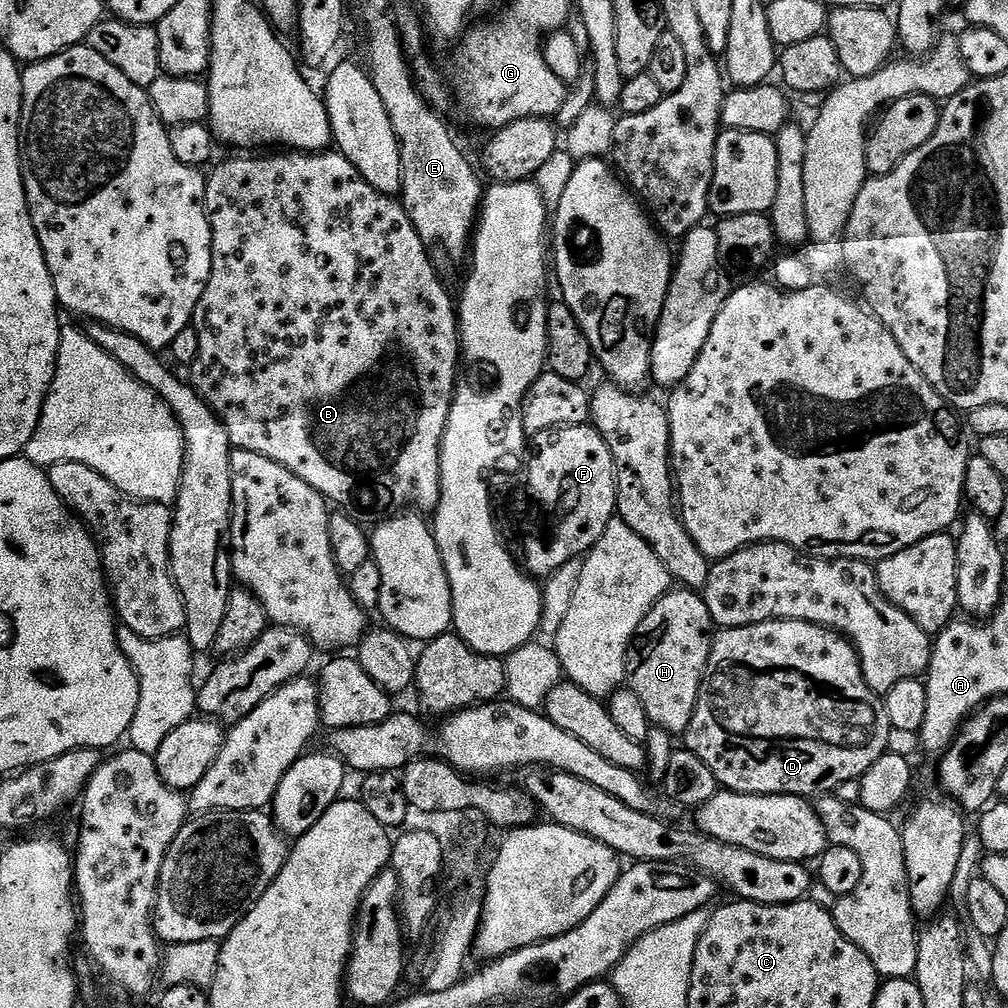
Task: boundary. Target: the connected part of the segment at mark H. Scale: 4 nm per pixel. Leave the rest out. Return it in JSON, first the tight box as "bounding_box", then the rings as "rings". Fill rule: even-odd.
{"bounding_box":[626,590,713,734],"rings":[[[670,590],[652,607],[650,614],[646,614],[632,640],[632,647],[628,649],[626,684],[638,694],[638,702],[642,702],[642,710],[646,710],[649,725],[669,734],[688,731],[713,639],[710,610],[703,595],[695,591]]]}

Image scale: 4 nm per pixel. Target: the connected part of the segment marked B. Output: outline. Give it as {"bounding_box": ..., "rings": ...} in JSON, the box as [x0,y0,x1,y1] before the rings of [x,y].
{"bounding_box":[190,150,462,518],"rings":[[[288,150],[280,154],[284,156],[264,155],[268,154],[233,155],[236,156],[233,160],[224,160],[212,173],[209,171],[204,182],[204,213],[208,216],[210,230],[212,231],[212,269],[210,270],[210,278],[206,282],[206,290],[194,310],[190,325],[198,334],[198,358],[190,365],[190,372],[192,372],[190,383],[196,389],[196,393],[209,404],[216,417],[222,422],[233,449],[250,454],[262,454],[262,458],[270,458],[274,462],[278,462],[278,466],[282,466],[286,470],[290,470],[290,474],[302,478],[302,482],[306,482],[306,486],[314,486],[314,490],[318,490],[318,494],[323,496],[325,501],[331,502],[333,505],[335,505],[334,503],[345,504],[348,508],[361,508],[362,511],[369,512],[372,516],[380,516],[376,518],[391,518],[397,514],[407,513],[409,510],[415,510],[420,514],[435,513],[440,501],[440,447],[450,414],[452,397],[456,395],[458,387],[456,362],[460,362],[462,358],[458,308],[454,303],[453,293],[451,296],[444,289],[444,284],[440,281],[440,276],[436,273],[431,258],[428,257],[429,245],[425,244],[418,234],[418,230],[414,230],[414,222],[410,222],[403,203],[396,196],[387,196],[378,190],[374,190],[374,186],[370,186],[370,182],[366,182],[366,178],[362,178],[362,174],[358,174],[354,162],[347,160],[338,150],[325,150],[323,152]]]}

